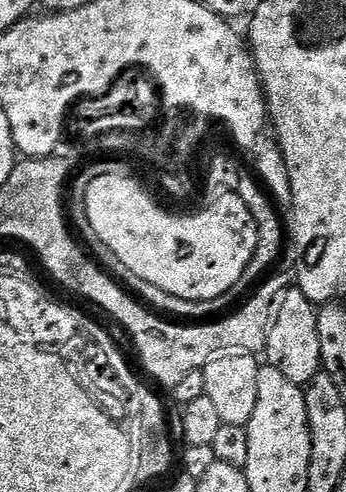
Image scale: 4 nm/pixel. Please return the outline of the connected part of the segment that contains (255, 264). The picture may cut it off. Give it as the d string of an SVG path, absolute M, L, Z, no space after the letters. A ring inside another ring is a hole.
M78 187L73 194L71 192L68 194L67 217L75 230L76 236L83 242L84 248L91 254L93 261L97 262L108 276L120 282L130 294L136 295L146 306L152 307L158 314L168 315L173 319L192 319L194 322L201 323L206 319L220 318L226 311L232 310L242 299L248 298L254 286L274 268L272 265L277 265L283 257L283 253L275 253L275 249L280 249L277 243L269 243L269 247L259 247L259 253L251 255L251 263L247 263L247 271L243 271L239 283L235 283L235 287L231 287L231 291L219 295L219 299L207 299L206 301L179 299L175 295L167 295L167 291L159 291L159 287L147 283L147 279L139 279L139 275L135 275L135 271L131 271L119 260L111 251L111 247L107 247L107 243L103 243L103 239L99 239L99 235L95 235L95 227L91 227L91 219L87 219L85 194L82 188Z

